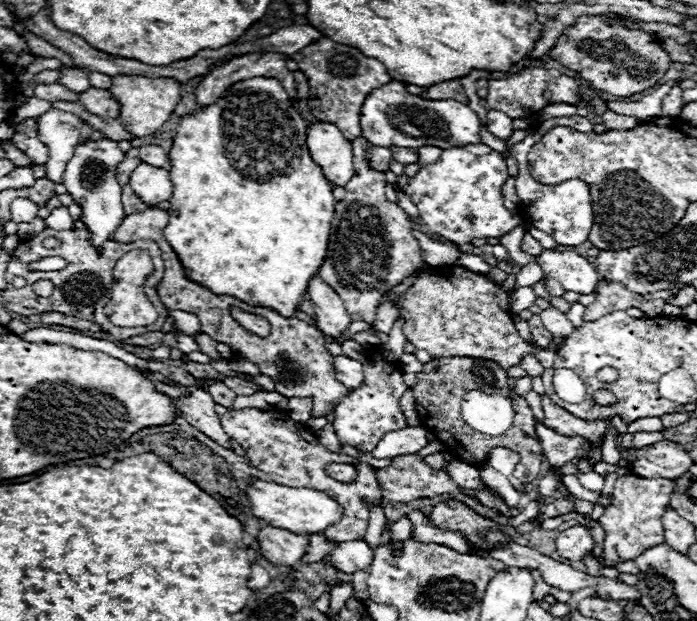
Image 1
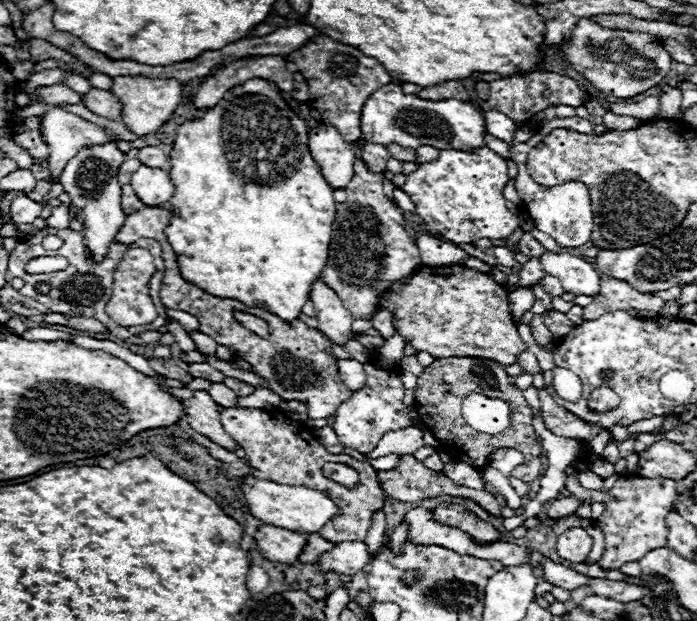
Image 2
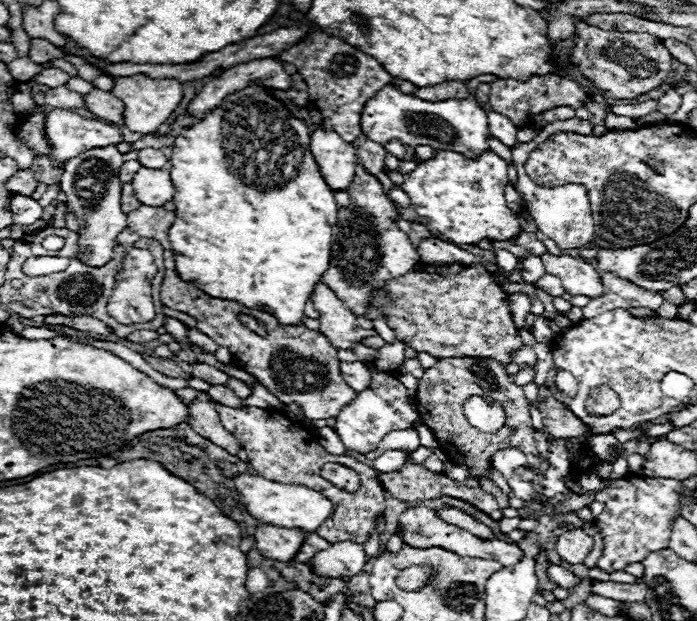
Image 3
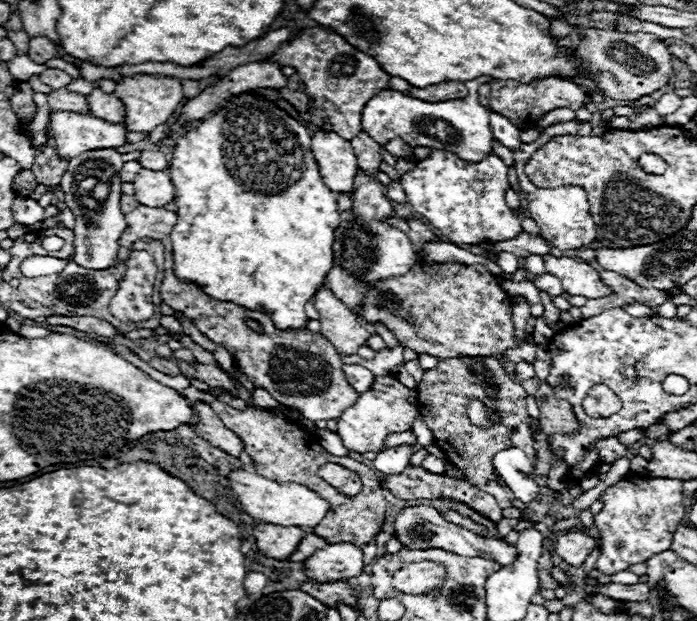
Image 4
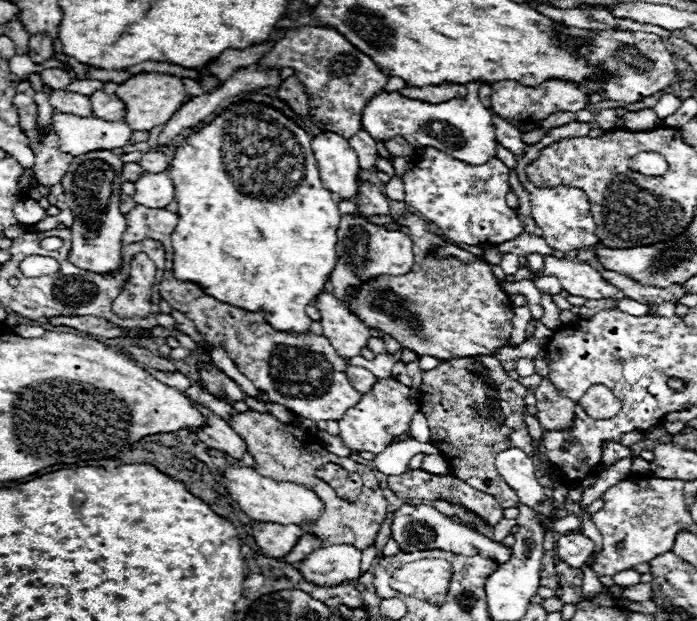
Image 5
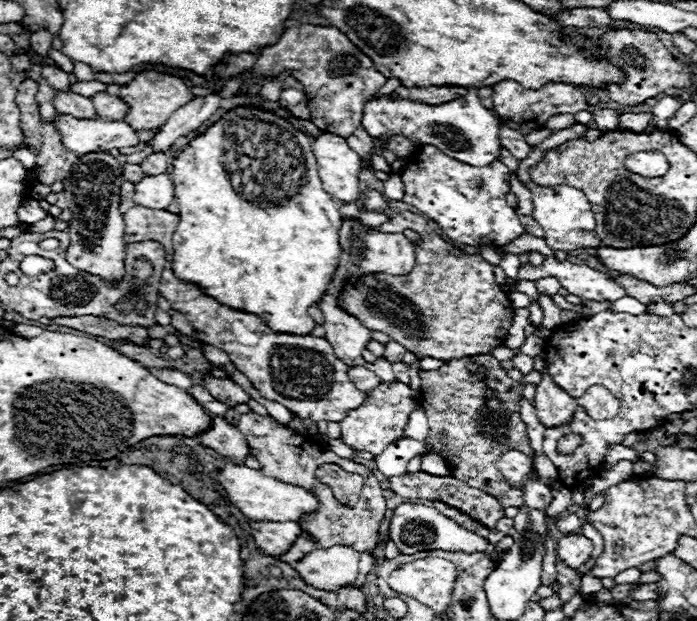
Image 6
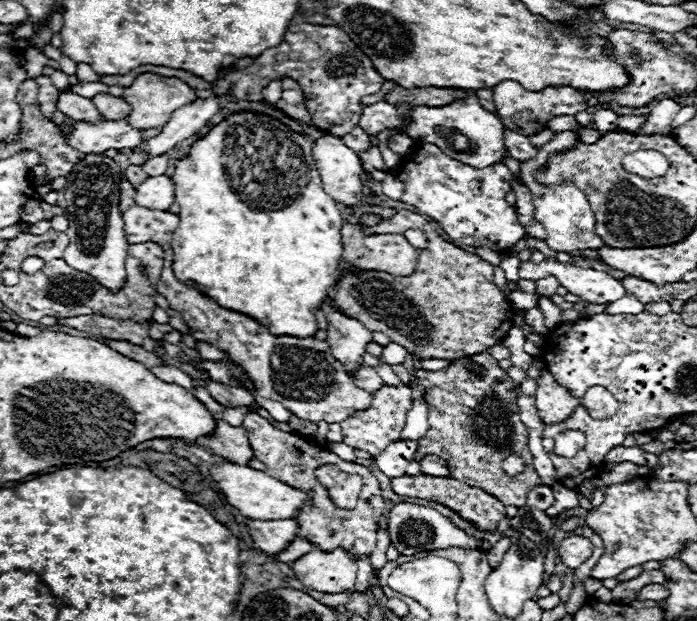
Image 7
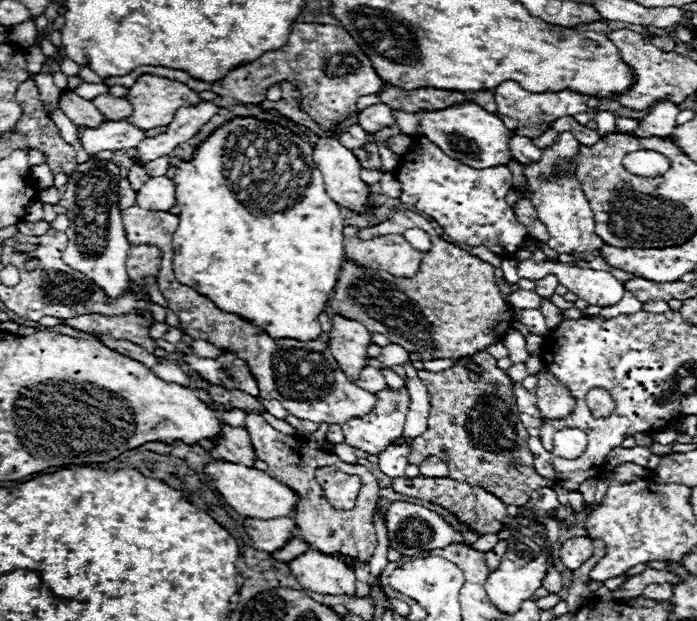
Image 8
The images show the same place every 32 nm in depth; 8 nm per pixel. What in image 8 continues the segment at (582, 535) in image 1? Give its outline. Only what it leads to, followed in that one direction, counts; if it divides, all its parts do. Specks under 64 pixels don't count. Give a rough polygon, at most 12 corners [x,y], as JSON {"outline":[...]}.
{"outline":[[584,536],[566,540],[558,556],[576,570],[592,556],[592,542]]}

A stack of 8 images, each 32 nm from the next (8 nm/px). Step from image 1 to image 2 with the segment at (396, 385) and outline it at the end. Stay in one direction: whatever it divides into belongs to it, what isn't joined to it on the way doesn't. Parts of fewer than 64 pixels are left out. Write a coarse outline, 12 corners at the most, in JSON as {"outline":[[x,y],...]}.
{"outline":[[366,362],[368,382],[334,420],[340,442],[362,454],[412,426],[414,406],[396,370]]}

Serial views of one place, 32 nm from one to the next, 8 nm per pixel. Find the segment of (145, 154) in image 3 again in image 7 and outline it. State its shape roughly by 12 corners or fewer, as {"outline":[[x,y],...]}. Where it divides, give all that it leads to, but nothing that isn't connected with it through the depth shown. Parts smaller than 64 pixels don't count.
{"outline":[[156,156],[142,164],[148,176],[166,174],[168,156]]}

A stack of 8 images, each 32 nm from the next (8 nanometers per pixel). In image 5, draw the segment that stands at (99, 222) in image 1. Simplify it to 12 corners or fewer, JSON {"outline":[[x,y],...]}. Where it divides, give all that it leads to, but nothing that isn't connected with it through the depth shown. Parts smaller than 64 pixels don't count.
{"outline":[[76,156],[62,178],[74,214],[68,262],[122,268],[122,160]]}

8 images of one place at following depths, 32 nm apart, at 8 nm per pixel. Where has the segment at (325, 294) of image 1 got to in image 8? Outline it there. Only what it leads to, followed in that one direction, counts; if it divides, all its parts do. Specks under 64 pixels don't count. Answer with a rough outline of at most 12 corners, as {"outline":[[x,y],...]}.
{"outline":[[334,316],[330,350],[346,378],[366,366],[370,332]]}

